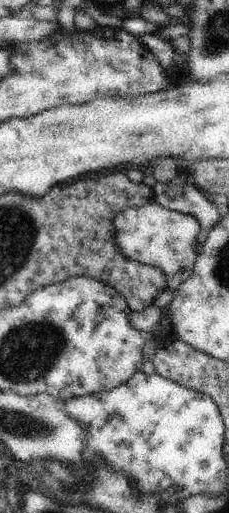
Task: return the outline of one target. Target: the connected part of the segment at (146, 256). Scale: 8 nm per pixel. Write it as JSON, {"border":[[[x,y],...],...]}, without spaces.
{"border":[[[153,199],[141,207],[125,207],[113,219],[113,227],[113,243],[123,257],[161,269],[167,279],[167,289],[177,291],[181,283],[189,279],[199,254],[196,248],[199,224],[195,217],[171,211]]]}

